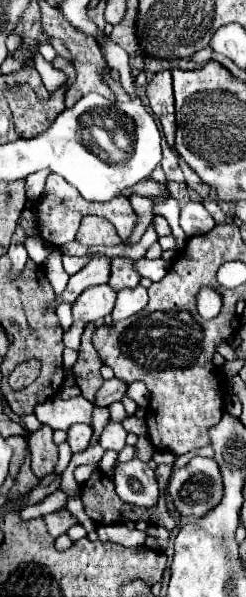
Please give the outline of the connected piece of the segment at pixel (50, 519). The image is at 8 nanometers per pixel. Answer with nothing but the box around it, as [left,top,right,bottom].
[43,509,78,537]

